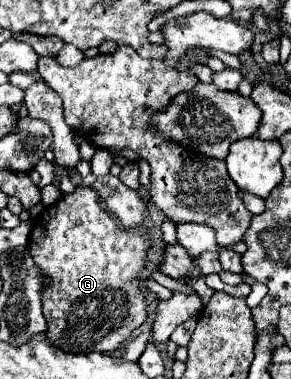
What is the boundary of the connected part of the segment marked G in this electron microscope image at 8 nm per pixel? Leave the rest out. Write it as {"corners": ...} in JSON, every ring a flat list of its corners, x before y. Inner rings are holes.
{"corners":[[92,187,62,195,32,221,30,255,50,283,42,291,48,343,66,353,112,353,120,349,146,319,146,295,138,275,152,251,146,227,126,229,100,203]]}

